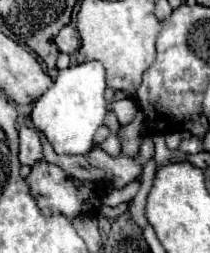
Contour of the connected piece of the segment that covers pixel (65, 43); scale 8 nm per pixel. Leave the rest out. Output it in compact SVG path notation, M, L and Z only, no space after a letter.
M72 25L62 27L58 37L56 37L56 45L58 45L58 49L62 53L68 53L68 55L78 51L80 49L80 35L78 35L78 31Z

